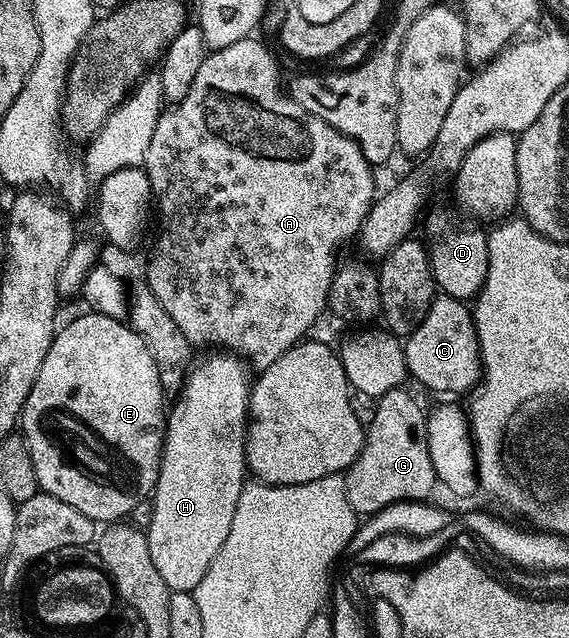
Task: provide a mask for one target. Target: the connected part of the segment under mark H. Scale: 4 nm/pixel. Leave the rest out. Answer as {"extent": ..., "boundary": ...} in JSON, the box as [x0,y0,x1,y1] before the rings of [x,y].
{"extent":[147,352,250,592],"boundary":[[[232,352],[206,354],[209,355],[198,366],[196,363],[190,369],[185,385],[176,395],[177,403],[174,406],[172,403],[168,411],[161,468],[157,486],[151,495],[153,515],[147,528],[151,561],[155,563],[159,576],[163,576],[163,584],[167,584],[171,592],[192,592],[199,580],[207,576],[211,560],[215,560],[219,548],[223,548],[223,540],[227,540],[227,532],[231,532],[235,504],[239,504],[239,492],[243,492],[247,481],[245,438],[249,435],[250,367]]]}

